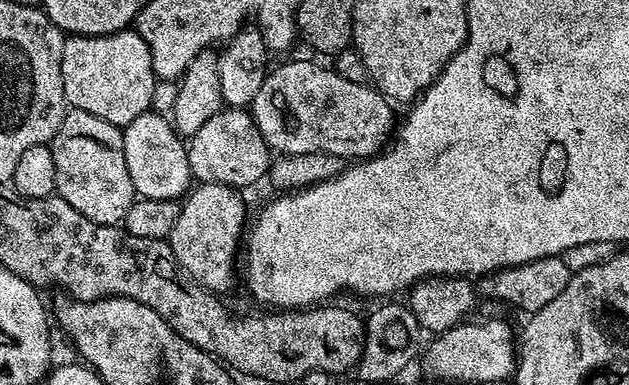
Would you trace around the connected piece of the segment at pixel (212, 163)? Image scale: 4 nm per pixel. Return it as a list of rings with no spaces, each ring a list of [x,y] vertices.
[[[248,108],[220,109],[210,122],[206,122],[187,141],[188,161],[193,181],[201,184],[221,184],[237,190],[245,190],[251,184],[269,175],[274,163],[273,153],[262,138]]]

